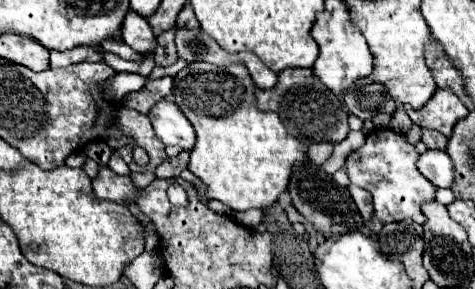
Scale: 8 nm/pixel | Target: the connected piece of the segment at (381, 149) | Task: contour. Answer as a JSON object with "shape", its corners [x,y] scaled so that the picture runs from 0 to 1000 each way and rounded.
{"shape":[[[802,443],[802,450],[785,450],[781,464],[773,464],[768,498],[752,519],[743,519],[731,547],[726,547],[726,595],[735,609],[739,630],[747,630],[752,644],[768,651],[781,664],[785,699],[789,699],[789,754],[781,754],[773,775],[773,789],[781,789],[781,803],[798,803],[806,775],[815,768],[844,768],[865,754],[878,775],[895,768],[895,747],[886,734],[886,699],[891,692],[912,692],[916,685],[916,644],[886,609],[886,595],[878,588],[874,561],[878,561],[882,533],[874,526],[874,505],[861,498],[853,484],[848,464],[827,457],[819,443]]]}

